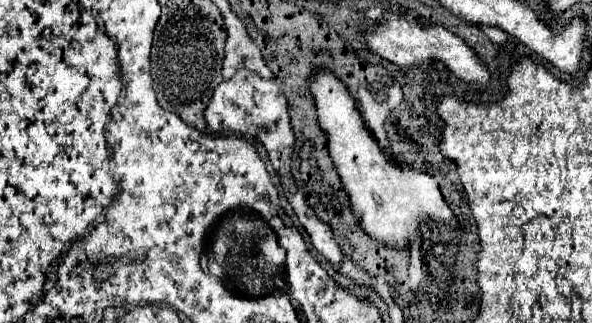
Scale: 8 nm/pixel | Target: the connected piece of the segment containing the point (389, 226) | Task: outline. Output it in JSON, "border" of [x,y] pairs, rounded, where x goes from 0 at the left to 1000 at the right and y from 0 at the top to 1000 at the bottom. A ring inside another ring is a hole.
{"border":[[[539,211],[539,223],[532,223],[532,248],[525,248],[525,285],[535,322],[539,384],[556,421],[556,483],[566,502],[590,601],[593,644],[606,663],[606,687],[623,731],[647,743],[647,755],[667,755],[667,768],[688,774],[698,731],[728,731],[721,681],[769,693],[765,656],[752,632],[738,563],[728,557],[725,539],[654,495],[647,458],[617,396],[613,365],[600,334],[600,310],[593,310],[593,291],[579,272],[576,248],[569,248],[552,211]]]}

